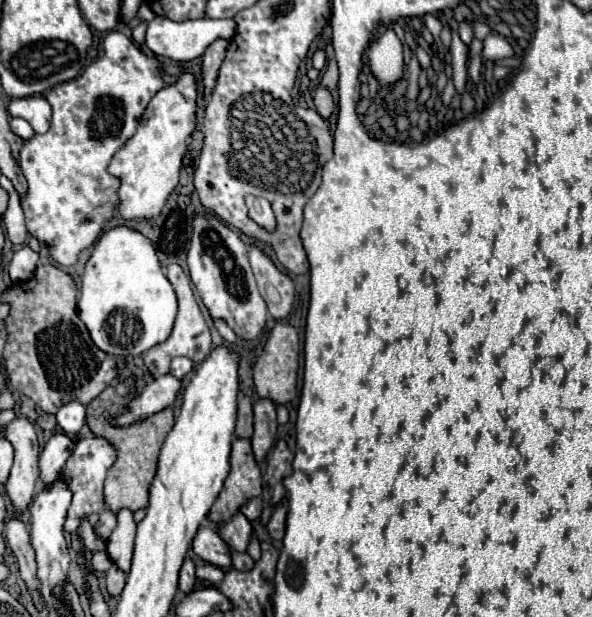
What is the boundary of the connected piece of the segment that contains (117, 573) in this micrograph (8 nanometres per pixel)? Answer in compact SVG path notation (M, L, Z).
M111 566L109 570L107 570L107 592L111 594L111 596L121 596L121 592L123 592L123 586L125 586L125 574L117 568L117 566Z

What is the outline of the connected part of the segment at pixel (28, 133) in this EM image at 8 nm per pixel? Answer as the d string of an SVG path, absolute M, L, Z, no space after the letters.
M11 118L9 126L11 126L11 130L13 130L19 138L23 138L23 140L29 140L31 136L35 136L35 130L33 130L31 124L25 122L23 118Z

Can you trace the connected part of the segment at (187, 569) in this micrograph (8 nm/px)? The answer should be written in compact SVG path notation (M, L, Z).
M185 558L183 566L181 566L181 572L179 572L179 588L187 594L193 590L197 578L195 578L195 564L191 558Z

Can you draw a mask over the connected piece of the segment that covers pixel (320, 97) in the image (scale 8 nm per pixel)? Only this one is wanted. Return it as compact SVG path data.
M319 88L319 90L317 90L317 94L315 94L315 108L317 108L317 112L319 112L325 120L333 114L335 104L333 104L333 98L331 98L331 94L329 94L327 88Z

